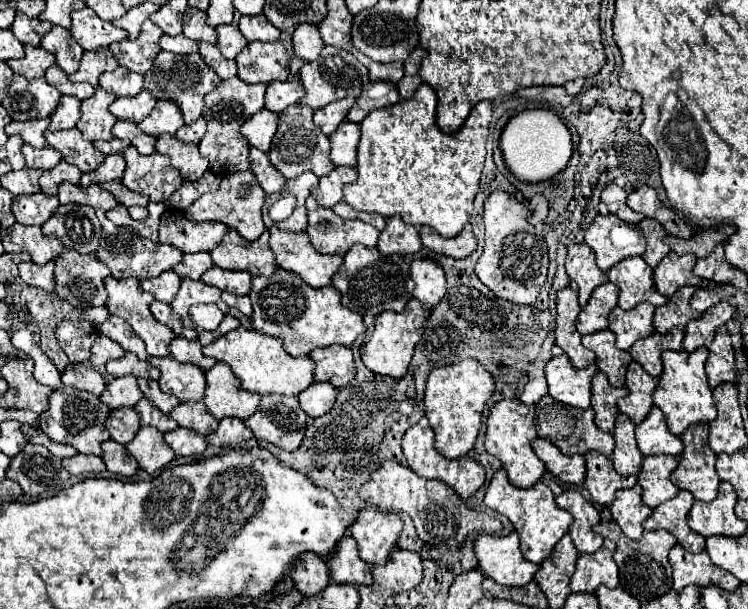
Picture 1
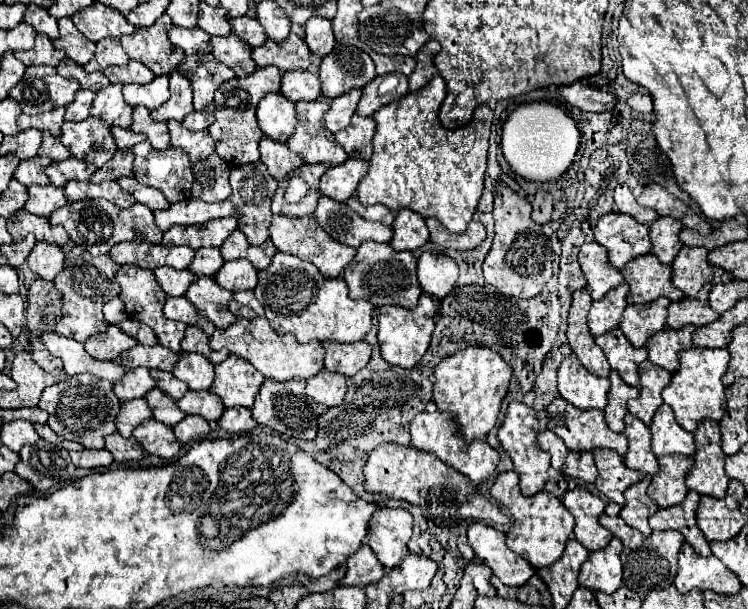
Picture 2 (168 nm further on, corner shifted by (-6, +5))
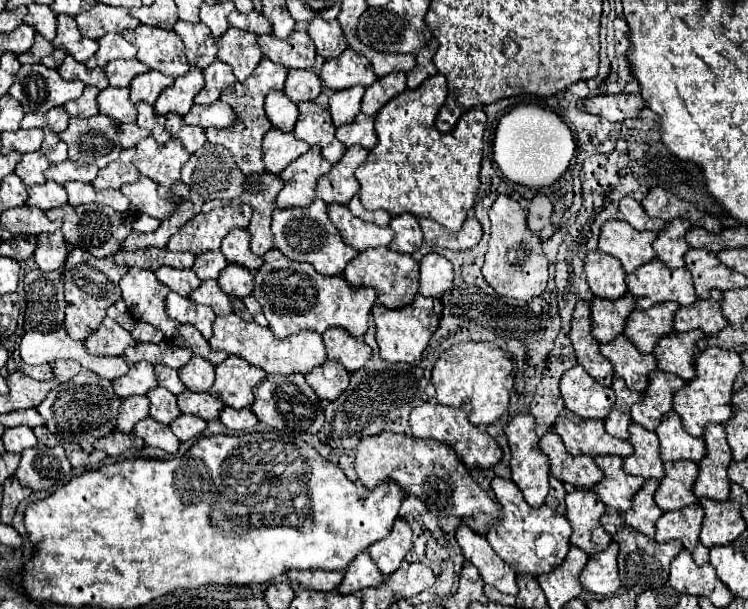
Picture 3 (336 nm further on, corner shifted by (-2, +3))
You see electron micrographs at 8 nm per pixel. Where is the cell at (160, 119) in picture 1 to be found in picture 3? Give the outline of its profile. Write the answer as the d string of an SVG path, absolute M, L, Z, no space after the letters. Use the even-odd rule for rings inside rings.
M191 66L191 70L187 72L187 76L175 78L175 84L167 90L161 92L161 96L155 102L155 114L157 116L167 116L167 114L187 114L187 110L191 110L193 106L193 96L203 88L203 76L201 76L201 68Z

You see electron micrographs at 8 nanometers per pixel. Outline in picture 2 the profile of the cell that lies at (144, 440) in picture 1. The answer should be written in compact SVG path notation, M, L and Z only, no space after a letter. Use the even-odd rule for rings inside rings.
M155 418L143 422L135 432L133 436L141 442L141 446L149 452L149 454L157 454L165 460L171 460L173 456L177 456L181 444L179 440L175 438L173 430L165 424L159 424Z

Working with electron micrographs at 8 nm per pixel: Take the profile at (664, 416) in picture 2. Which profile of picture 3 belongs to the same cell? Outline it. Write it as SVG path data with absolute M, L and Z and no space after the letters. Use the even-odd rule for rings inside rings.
M669 410L663 414L663 422L655 430L659 436L661 446L661 460L693 460L699 462L705 456L705 444L703 438L695 438L687 434L681 426L679 416Z

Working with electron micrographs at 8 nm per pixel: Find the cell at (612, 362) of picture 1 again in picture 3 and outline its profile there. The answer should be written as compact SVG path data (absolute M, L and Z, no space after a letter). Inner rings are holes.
M623 334L615 342L599 346L601 354L613 364L613 370L635 392L645 392L647 376L655 370L655 356L639 352Z

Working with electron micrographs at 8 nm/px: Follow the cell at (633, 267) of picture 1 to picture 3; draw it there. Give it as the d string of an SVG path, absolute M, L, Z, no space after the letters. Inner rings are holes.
M659 260L645 262L635 272L625 278L629 294L635 298L637 310L647 310L659 302L679 302L681 306L689 306L697 300L693 290L691 274L685 268L671 270Z

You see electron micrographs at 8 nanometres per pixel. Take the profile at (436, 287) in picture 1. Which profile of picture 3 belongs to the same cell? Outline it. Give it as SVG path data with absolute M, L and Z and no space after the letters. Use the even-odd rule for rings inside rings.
M425 254L421 258L421 278L419 294L421 296L441 296L453 286L453 266L441 254Z

